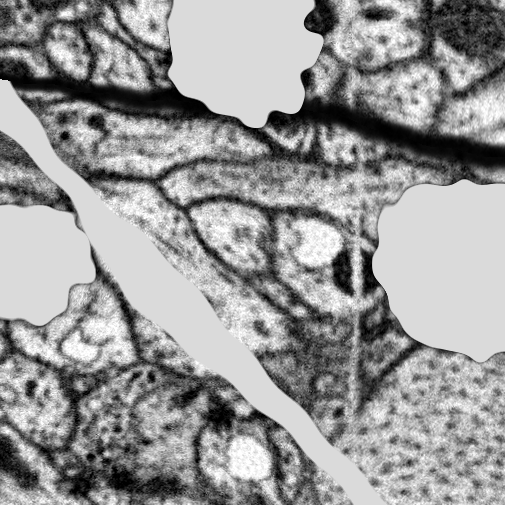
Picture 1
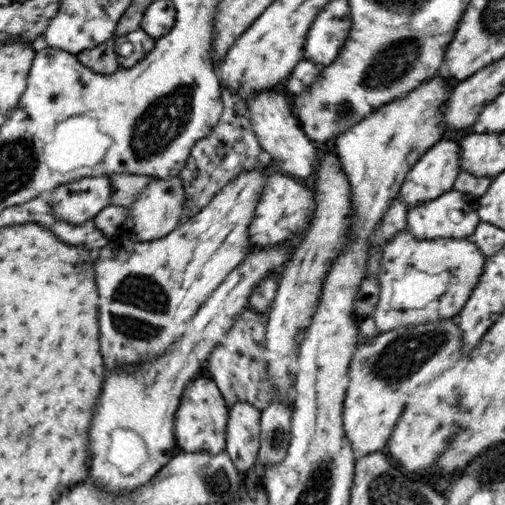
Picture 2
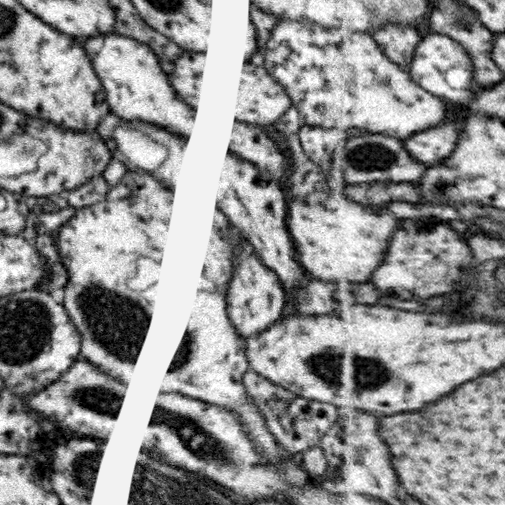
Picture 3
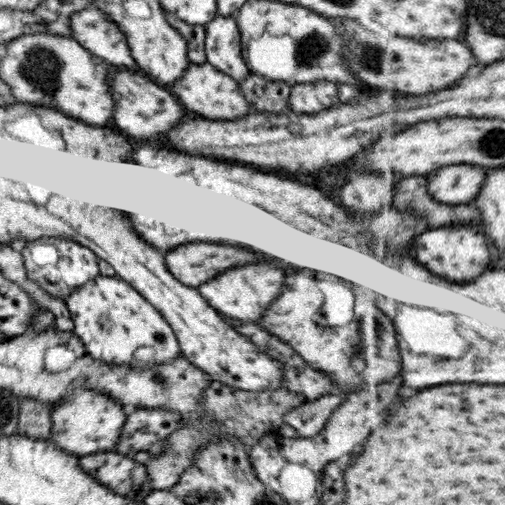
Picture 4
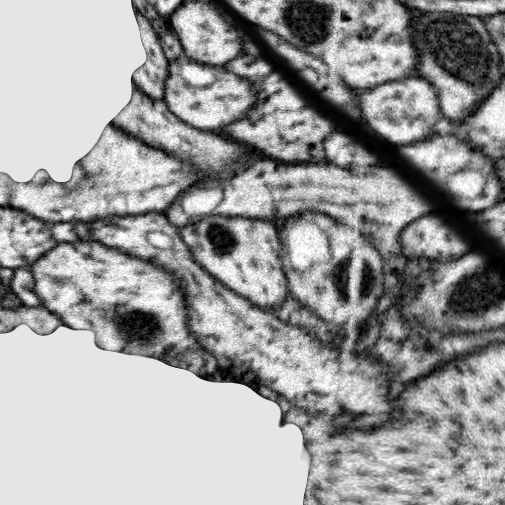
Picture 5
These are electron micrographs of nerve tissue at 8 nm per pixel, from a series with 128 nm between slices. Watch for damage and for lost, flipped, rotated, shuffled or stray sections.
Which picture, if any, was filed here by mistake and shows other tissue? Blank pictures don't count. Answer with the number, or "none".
none

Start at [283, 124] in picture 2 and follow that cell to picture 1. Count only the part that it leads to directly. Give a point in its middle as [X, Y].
[385, 193]

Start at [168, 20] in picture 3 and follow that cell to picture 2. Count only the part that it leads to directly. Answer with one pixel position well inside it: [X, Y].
[451, 216]

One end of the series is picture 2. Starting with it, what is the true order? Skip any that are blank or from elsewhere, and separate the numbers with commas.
2, 4, 1, 5, 3

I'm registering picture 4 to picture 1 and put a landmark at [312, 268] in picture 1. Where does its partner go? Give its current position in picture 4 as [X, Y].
[324, 324]

